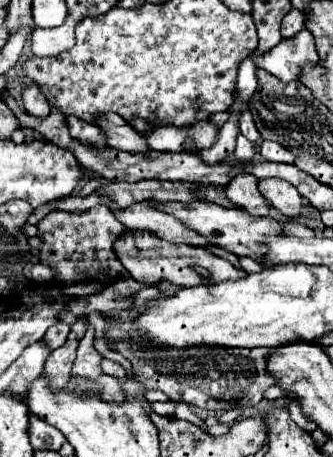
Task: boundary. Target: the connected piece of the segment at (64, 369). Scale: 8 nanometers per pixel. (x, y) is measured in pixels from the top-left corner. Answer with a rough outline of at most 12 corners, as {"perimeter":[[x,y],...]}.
{"perimeter":[[86,317],[72,325],[68,341],[46,359],[48,383],[68,383]]}

